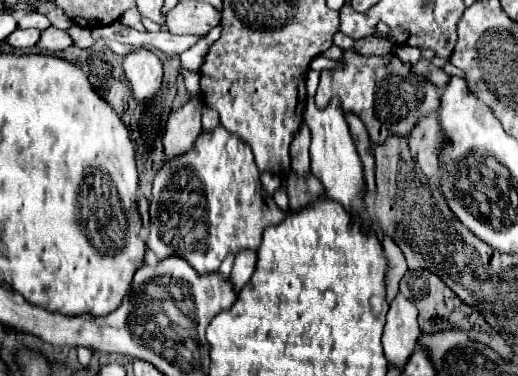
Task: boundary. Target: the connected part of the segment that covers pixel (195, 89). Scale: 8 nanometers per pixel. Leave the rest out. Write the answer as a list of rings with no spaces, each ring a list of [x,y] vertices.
[[[181,68],[181,74],[184,78],[185,87],[191,96],[200,94],[200,76],[198,73],[192,73]]]

